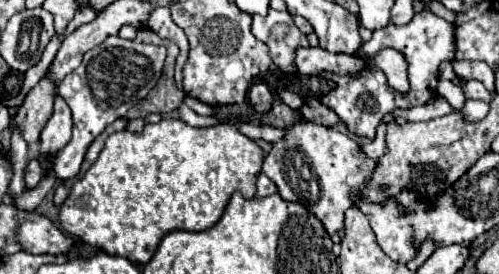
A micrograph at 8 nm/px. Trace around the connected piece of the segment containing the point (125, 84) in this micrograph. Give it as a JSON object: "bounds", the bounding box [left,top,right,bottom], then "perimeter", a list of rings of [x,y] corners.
{"bounds":[54,36,164,180],"perimeter":[[[108,36],[100,46],[84,54],[82,64],[58,84],[58,94],[70,106],[74,120],[72,140],[64,150],[58,152],[54,160],[54,174],[60,180],[74,178],[80,172],[80,164],[92,140],[102,134],[108,124],[118,118],[124,118],[134,104],[148,96],[148,92],[158,84],[162,76],[164,60],[164,46],[140,44],[134,40],[122,40],[118,36]]]}

